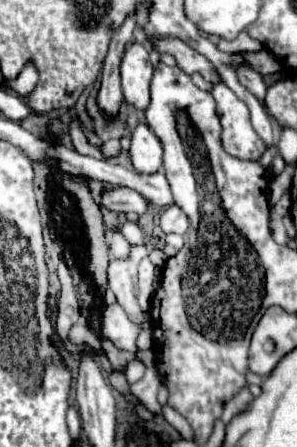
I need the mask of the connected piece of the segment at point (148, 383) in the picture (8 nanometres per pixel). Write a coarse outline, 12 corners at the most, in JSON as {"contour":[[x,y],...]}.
{"contour":[[156,366],[140,382],[130,384],[138,400],[150,412],[162,414],[156,398],[162,380]]}

